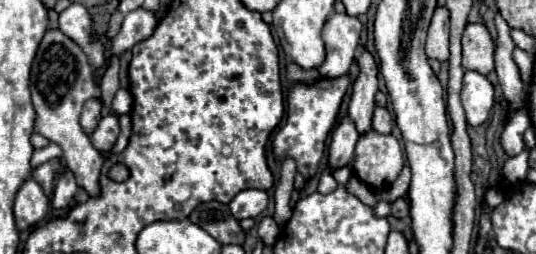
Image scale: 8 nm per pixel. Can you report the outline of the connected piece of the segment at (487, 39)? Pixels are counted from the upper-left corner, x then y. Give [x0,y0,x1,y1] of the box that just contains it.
[462,24,494,74]

